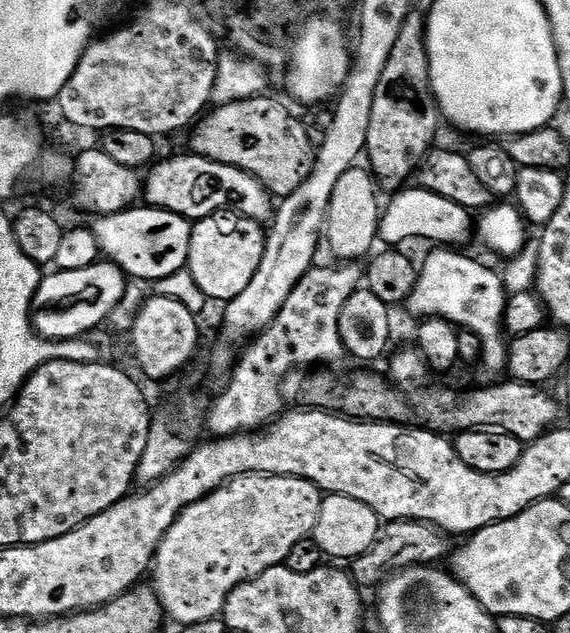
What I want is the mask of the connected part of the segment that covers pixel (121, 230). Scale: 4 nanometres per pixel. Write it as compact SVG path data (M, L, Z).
M135 206L127 208L124 212L118 212L115 216L99 216L93 221L92 231L96 236L99 253L106 256L114 264L99 262L92 266L84 266L84 270L57 270L43 275L39 288L34 296L32 319L35 332L45 340L77 340L85 337L86 332L93 328L105 325L112 314L112 306L124 298L126 281L128 277L136 280L153 282L160 278L168 278L168 274L176 274L181 268L188 265L188 250L192 242L192 224L180 214L172 214L163 208L151 208L149 206Z

